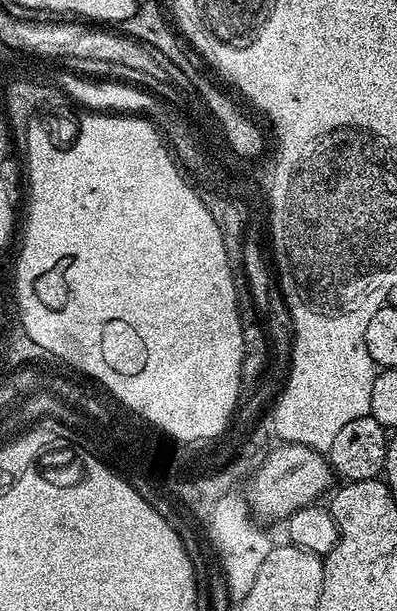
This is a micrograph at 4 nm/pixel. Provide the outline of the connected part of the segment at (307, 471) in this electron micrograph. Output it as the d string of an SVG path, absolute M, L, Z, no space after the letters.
M279 443L276 446L275 450L266 454L269 465L263 467L253 485L253 503L269 521L286 520L302 506L314 504L333 478L330 462L320 450L290 443Z

